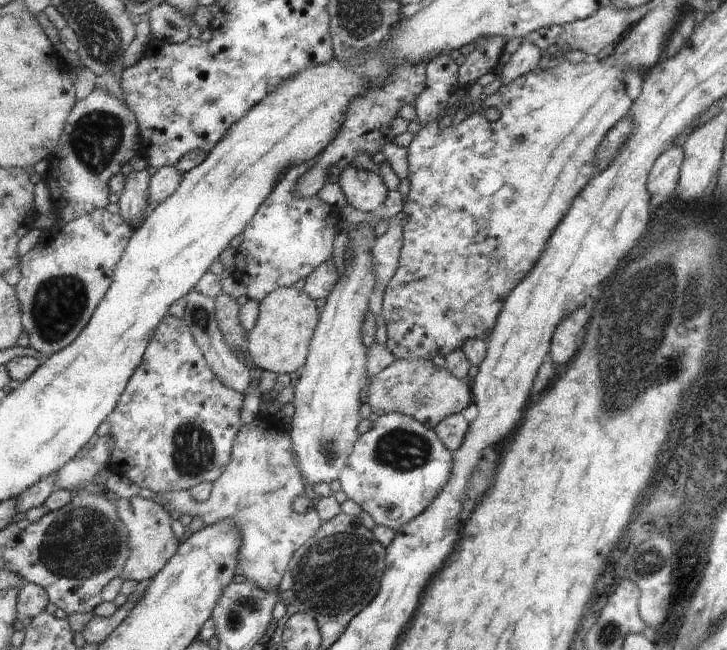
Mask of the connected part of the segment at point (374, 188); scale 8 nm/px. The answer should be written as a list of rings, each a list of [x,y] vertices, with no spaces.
[[[347,167],[340,172],[339,185],[349,205],[375,213],[389,196],[388,185],[377,173],[359,167]]]

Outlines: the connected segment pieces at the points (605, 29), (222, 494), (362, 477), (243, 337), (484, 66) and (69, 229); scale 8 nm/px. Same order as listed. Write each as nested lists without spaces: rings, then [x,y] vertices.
[[[611,3],[598,9],[591,16],[576,20],[575,22],[571,22],[571,24],[537,28],[535,32],[531,32],[526,38],[542,50],[548,46],[555,46],[558,53],[563,53],[568,46],[570,50],[579,50],[585,52],[585,54],[597,54],[599,50],[605,48],[605,46],[609,46],[609,44],[613,44],[614,40],[622,35],[621,33],[626,28],[625,22],[627,22],[628,12],[628,10],[619,12]]]
[[[260,414],[252,423],[240,428],[233,443],[231,462],[221,478],[213,483],[211,498],[207,502],[195,500],[190,491],[157,493],[152,500],[167,512],[199,518],[205,526],[233,520],[243,540],[237,556],[242,574],[263,590],[280,592],[283,576],[293,556],[318,534],[324,523],[316,508],[309,509],[306,514],[295,510],[295,500],[305,496],[305,485],[296,463],[290,432],[285,432],[275,422],[275,417],[264,418],[264,414]]]
[[[388,414],[380,416],[371,430],[361,436],[338,480],[347,497],[368,512],[377,525],[399,532],[433,504],[433,500],[447,486],[452,470],[453,453],[445,446],[435,429],[427,428],[418,420],[404,414]]]
[[[223,293],[216,297],[217,320],[225,342],[228,342],[231,348],[238,346],[238,351],[244,352],[244,361],[249,363],[251,356],[248,355],[247,346],[250,338],[239,320],[240,312],[241,306],[233,296]]]
[[[501,36],[477,40],[474,51],[466,56],[466,61],[460,66],[459,82],[464,90],[499,66],[505,43]]]
[[[105,208],[93,209],[87,215],[66,223],[59,230],[58,236],[55,234],[47,242],[37,242],[31,251],[20,258],[18,268],[21,277],[14,287],[21,300],[22,323],[28,333],[29,346],[50,357],[71,346],[81,336],[81,332],[87,328],[97,306],[107,296],[113,284],[113,274],[133,234],[135,234],[135,228],[119,213],[111,214]]]

